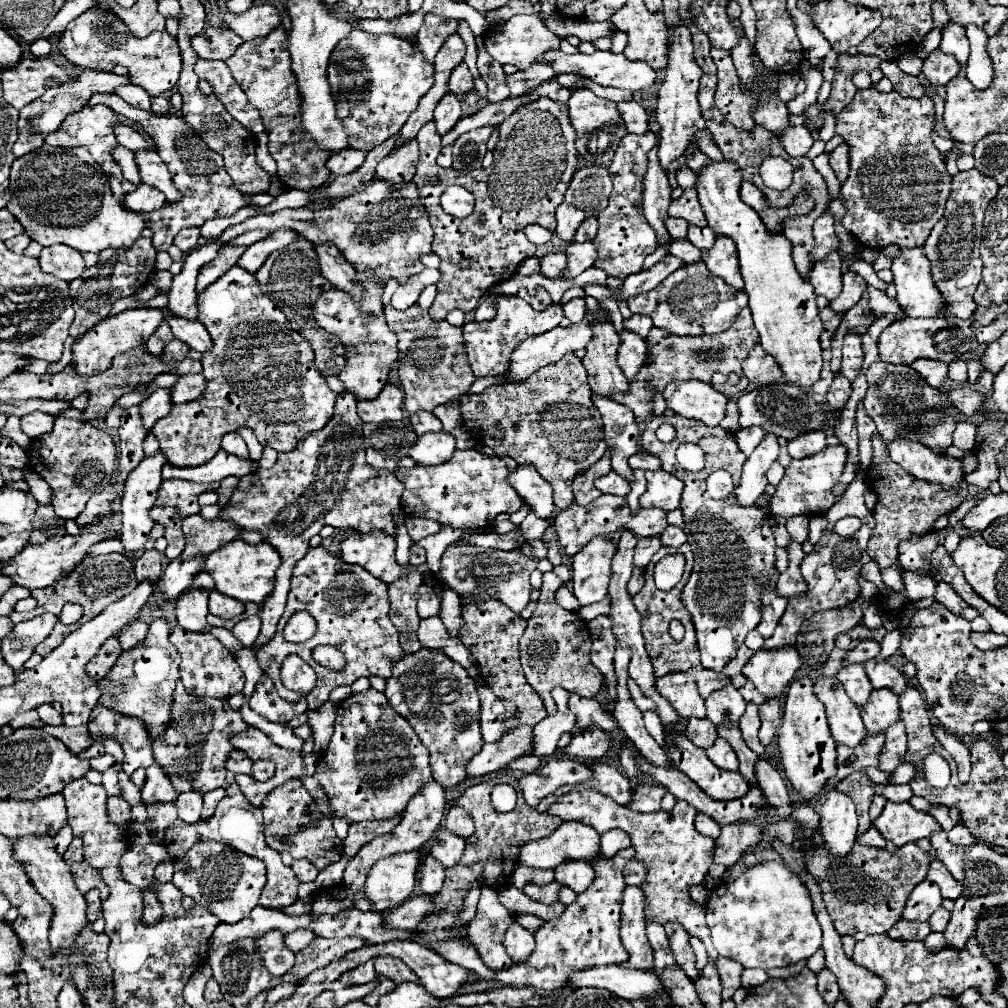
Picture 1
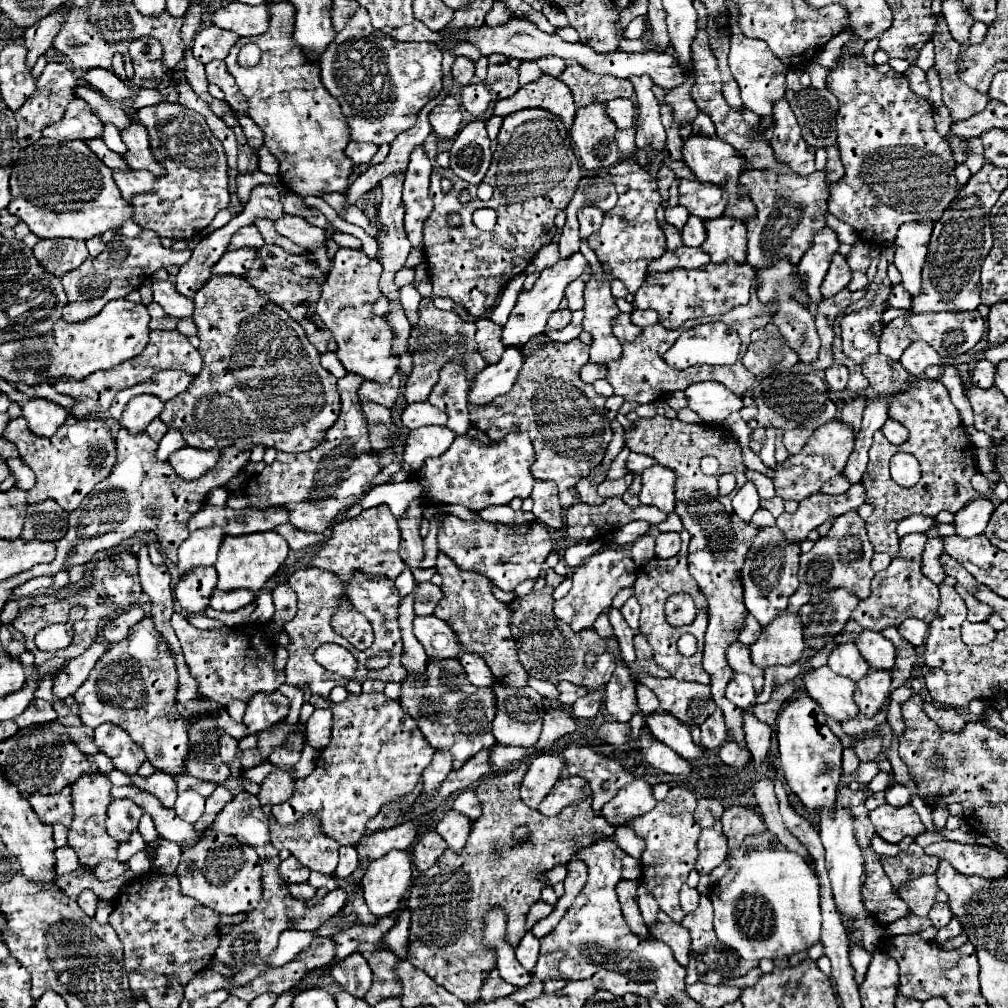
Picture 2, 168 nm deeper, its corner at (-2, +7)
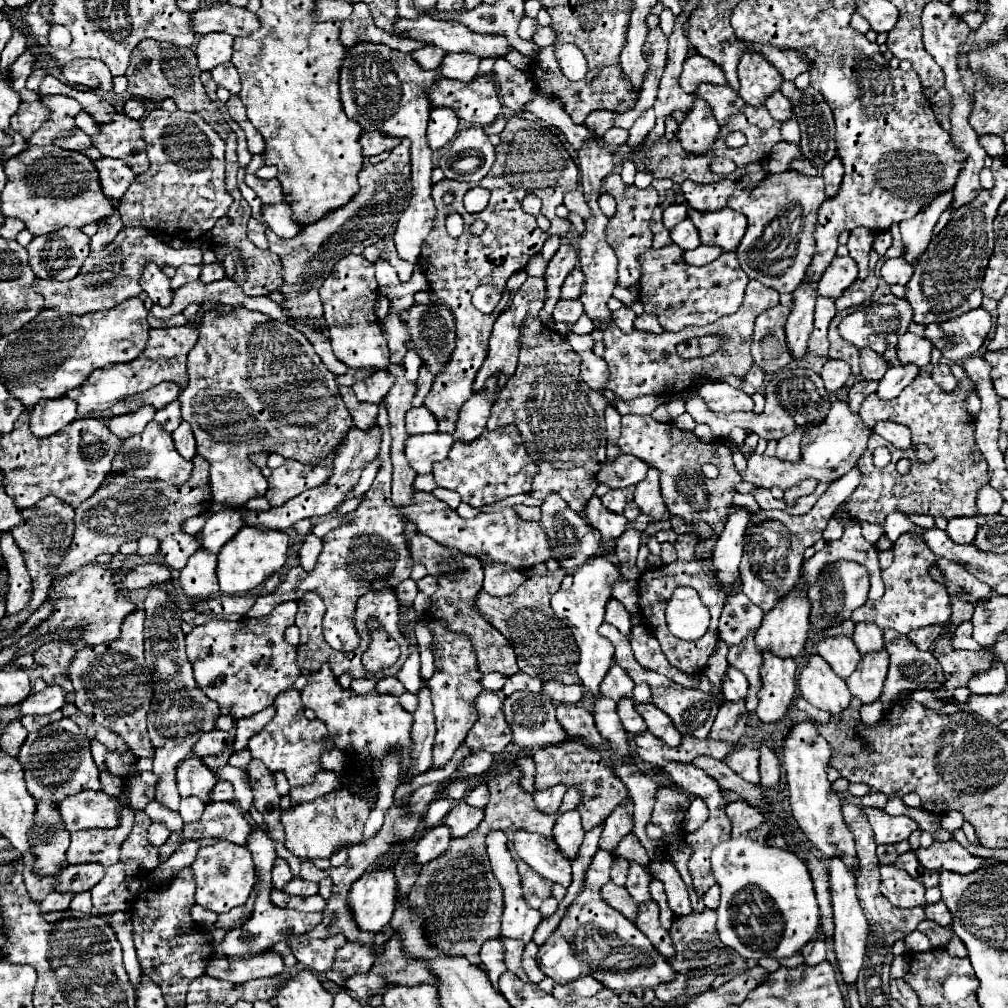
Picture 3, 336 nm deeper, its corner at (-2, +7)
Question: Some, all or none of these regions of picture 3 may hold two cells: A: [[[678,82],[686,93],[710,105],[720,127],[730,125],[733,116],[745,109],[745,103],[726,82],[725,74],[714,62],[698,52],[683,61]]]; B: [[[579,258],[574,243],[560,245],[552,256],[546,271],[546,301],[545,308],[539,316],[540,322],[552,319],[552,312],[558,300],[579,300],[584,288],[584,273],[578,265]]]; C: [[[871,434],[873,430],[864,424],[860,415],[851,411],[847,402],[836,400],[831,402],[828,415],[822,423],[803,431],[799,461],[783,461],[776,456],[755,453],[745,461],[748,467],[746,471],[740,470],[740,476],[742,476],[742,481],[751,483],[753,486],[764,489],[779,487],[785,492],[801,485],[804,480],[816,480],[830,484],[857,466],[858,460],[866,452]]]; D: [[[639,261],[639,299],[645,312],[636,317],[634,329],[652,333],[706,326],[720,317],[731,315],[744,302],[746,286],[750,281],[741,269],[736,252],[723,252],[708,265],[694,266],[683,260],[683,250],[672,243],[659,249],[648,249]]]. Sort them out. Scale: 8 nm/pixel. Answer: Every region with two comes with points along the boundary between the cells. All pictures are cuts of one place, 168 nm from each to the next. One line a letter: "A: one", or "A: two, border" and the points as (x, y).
A: two, border (726, 84), (716, 84), (707, 81), (700, 82), (694, 89), (694, 93)
B: two, border (578, 265), (563, 280), (560, 287), (560, 299)
C: one
D: two, border (644, 312), (653, 314), (663, 329)

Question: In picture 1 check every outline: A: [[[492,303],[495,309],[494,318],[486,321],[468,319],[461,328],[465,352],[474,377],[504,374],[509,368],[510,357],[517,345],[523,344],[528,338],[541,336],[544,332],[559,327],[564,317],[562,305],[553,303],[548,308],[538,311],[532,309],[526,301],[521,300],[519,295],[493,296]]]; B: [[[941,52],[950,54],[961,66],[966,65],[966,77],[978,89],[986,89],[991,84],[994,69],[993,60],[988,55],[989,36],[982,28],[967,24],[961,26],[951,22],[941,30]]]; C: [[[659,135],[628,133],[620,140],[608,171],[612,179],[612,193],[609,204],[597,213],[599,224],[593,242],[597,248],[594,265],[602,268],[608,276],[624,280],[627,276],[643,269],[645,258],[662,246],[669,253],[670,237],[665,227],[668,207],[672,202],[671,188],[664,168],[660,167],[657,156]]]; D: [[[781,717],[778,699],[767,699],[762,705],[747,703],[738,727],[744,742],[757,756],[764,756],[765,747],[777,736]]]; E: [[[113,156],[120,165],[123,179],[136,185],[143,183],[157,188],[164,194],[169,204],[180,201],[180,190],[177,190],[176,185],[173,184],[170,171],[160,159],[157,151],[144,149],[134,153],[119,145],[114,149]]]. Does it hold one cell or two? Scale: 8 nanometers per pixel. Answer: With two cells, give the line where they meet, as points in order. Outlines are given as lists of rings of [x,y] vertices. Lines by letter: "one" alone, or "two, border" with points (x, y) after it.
A: one
B: two, border (965, 26), (964, 33), (968, 41), (969, 50), (968, 59), (965, 64)
C: two, border (656, 147), (647, 154), (642, 210), (655, 233), (657, 245)
D: two, border (759, 705), (760, 725), (758, 739), (764, 747)
E: two, border (135, 153), (136, 168), (143, 182)

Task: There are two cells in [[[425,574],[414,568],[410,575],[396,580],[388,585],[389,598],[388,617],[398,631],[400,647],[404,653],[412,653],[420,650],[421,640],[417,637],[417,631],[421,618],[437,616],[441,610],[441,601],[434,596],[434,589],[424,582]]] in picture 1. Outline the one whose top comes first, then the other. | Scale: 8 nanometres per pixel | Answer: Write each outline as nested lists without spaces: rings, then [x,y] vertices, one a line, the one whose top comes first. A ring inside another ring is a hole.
[[[414,568],[410,575],[388,585],[388,617],[398,631],[400,647],[404,653],[420,650],[421,640],[417,637],[420,616],[417,612],[417,590],[424,583],[425,574]]]
[[[422,583],[417,590],[417,612],[420,618],[429,618],[439,615],[441,601],[434,596],[434,589],[428,583]]]

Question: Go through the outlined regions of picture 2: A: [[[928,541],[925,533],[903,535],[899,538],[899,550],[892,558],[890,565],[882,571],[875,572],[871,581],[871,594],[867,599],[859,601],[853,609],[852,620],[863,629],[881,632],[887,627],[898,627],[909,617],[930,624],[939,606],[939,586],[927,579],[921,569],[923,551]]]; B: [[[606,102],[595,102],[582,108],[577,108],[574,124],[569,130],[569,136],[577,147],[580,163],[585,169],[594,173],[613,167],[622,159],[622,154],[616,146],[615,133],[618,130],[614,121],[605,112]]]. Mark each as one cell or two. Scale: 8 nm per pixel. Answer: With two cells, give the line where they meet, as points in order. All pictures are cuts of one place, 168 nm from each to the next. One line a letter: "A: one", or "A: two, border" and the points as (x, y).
A: one
B: one

